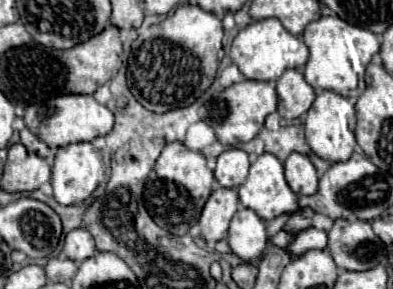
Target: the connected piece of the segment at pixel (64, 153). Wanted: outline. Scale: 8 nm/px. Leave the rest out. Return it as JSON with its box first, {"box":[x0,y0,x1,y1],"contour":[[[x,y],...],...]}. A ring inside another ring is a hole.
{"box":[53,143,103,205],"contour":[[[71,143],[57,149],[53,163],[53,197],[61,205],[83,203],[103,181],[101,153],[91,143]]]}

